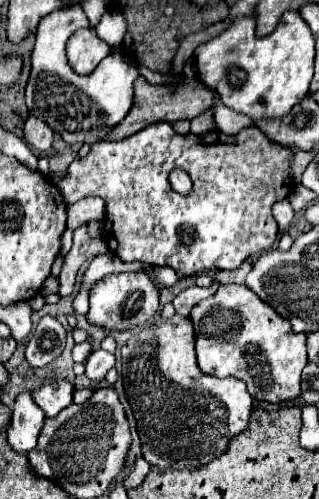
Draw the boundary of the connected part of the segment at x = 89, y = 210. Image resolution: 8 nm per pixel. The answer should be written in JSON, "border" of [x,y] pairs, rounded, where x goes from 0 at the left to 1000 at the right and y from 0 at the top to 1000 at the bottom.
{"border":[[[279,393],[279,397],[260,397],[235,409],[216,413],[216,437],[210,437],[210,453],[223,461],[235,461],[241,453],[266,449],[266,445],[285,445],[285,441],[323,441],[329,437],[329,425],[323,425],[323,401],[317,397],[298,397],[298,393]]]}

